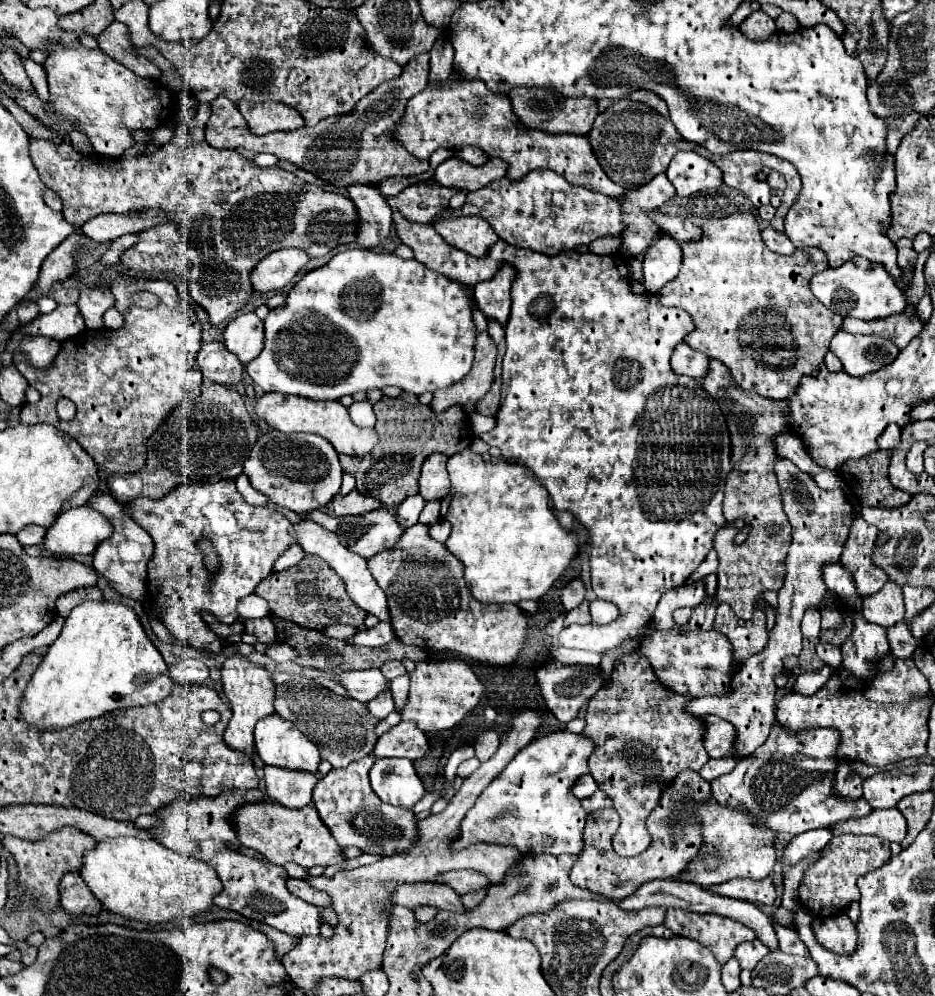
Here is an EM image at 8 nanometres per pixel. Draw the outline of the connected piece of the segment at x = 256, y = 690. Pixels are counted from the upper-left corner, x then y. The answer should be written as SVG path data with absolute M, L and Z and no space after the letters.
M233 653L227 657L227 661L221 667L221 683L223 693L231 703L233 717L225 729L225 743L237 751L243 751L247 755L253 755L253 727L259 719L275 713L273 699L275 699L275 683L271 679L271 673L243 657L241 653Z

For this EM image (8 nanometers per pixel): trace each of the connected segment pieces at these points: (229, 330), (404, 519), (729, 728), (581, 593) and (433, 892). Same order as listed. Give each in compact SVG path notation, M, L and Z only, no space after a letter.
M255 313L235 317L225 327L225 345L247 365L263 349L263 321Z
M413 495L399 505L399 524L408 529L418 522L418 516L424 508L426 500L421 495Z
M705 715L699 719L703 729L703 745L709 753L709 757L725 757L733 753L733 739L735 729L729 721L723 721L715 715Z
M573 579L561 593L561 603L569 611L585 601L585 583L581 579Z
M413 883L413 885L399 885L391 897L395 905L403 905L407 909L415 909L419 905L429 905L435 909L445 911L467 911L461 903L461 897L447 885L435 883Z

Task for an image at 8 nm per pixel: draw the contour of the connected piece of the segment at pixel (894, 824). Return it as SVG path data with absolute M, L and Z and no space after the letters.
M873 809L867 817L855 817L855 821L843 821L843 825L831 825L833 835L875 835L887 841L901 843L907 835L907 823L899 809Z

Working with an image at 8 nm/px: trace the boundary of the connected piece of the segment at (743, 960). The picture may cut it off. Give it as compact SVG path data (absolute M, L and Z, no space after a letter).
M747 941L735 947L735 959L739 961L741 969L753 969L765 955L767 955L767 947L761 941Z

